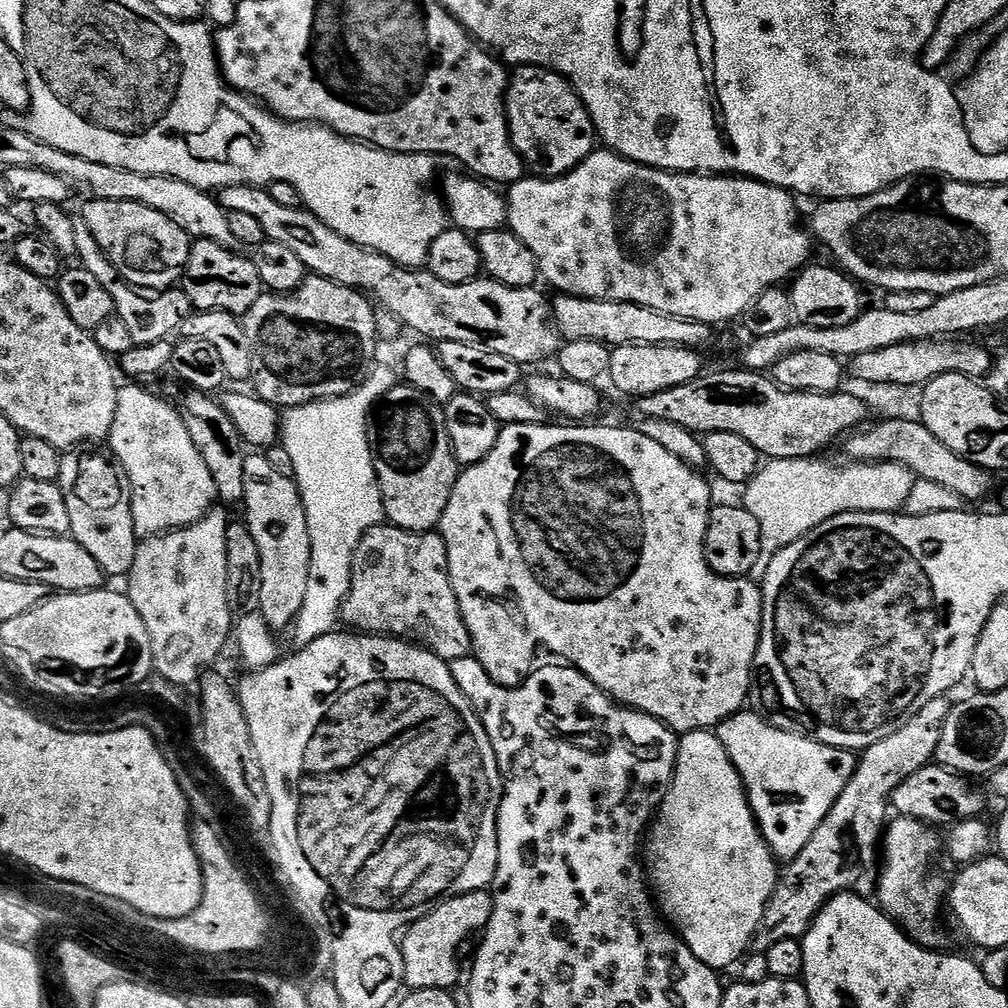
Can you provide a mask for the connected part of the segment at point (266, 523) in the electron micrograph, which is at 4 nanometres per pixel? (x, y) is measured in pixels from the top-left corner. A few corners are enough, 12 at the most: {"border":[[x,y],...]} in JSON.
{"border":[[244,457],[242,509],[262,562],[259,613],[291,629],[310,538],[295,480]]}

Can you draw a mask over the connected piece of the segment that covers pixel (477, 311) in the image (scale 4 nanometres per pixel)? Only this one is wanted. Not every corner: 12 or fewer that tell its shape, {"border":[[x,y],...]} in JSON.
{"border":[[252,184],[221,188],[311,275],[363,292],[405,329],[557,355],[549,297],[491,278],[447,284],[342,238]]}

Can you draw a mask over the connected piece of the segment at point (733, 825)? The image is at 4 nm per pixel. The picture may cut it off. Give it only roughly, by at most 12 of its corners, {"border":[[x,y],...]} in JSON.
{"border":[[715,731],[679,737],[642,864],[717,970],[744,960],[778,861]]}

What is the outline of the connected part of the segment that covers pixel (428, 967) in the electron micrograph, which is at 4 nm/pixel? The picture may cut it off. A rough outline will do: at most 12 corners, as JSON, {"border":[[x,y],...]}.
{"border":[[491,891],[442,901],[399,941],[403,983],[455,989],[487,928]]}

